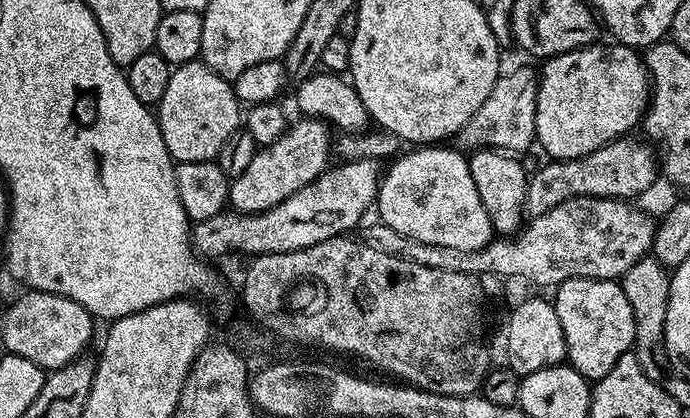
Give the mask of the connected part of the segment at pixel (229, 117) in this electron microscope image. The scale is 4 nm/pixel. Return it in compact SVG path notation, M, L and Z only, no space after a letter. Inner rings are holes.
M194 59L189 64L172 68L170 82L166 82L166 94L162 94L158 105L158 123L173 161L215 160L226 138L241 127L242 104L229 81L210 71L199 59Z

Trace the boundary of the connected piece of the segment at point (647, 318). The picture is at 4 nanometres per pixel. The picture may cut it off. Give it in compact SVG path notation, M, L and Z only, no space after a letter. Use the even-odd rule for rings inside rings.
M649 254L644 256L630 270L626 270L619 281L626 294L626 302L630 302L630 310L634 314L634 339L632 348L638 358L638 366L646 374L646 378L660 382L665 378L670 361L666 350L666 306L668 305L668 282L670 276L664 265Z

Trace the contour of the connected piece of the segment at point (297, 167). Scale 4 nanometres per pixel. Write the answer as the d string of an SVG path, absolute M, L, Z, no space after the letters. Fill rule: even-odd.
M300 120L284 135L277 137L273 144L261 147L254 162L242 170L239 178L231 181L228 204L241 214L265 212L290 198L290 194L302 190L302 186L317 180L329 164L327 126L320 120Z

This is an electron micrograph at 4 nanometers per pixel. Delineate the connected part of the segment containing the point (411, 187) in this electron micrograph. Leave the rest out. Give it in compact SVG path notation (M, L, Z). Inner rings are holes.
M428 146L416 150L413 156L400 154L387 165L383 173L378 193L379 219L388 224L399 234L417 239L418 242L430 243L434 248L449 252L470 252L476 254L487 247L493 239L492 223L482 206L482 198L474 186L472 172L463 151L455 152L448 146Z

